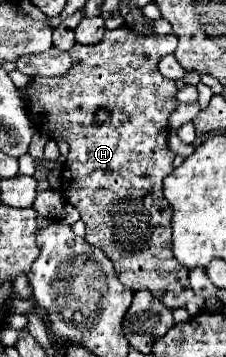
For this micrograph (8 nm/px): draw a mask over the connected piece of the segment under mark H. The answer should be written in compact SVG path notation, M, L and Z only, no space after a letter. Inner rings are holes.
M119 27L115 31L105 31L103 35L103 41L97 43L97 45L81 45L81 43L75 43L73 49L71 49L71 59L73 59L73 67L65 73L65 75L59 75L59 77L41 77L41 79L31 79L27 83L27 87L19 89L21 93L21 99L25 101L27 105L27 111L29 111L29 117L31 121L35 123L37 131L43 133L43 129L47 129L47 133L51 137L61 137L63 141L69 143L71 151L67 155L67 161L65 161L65 167L61 171L61 191L63 191L63 197L67 199L67 203L71 203L79 213L81 213L81 219L85 221L87 225L87 235L85 239L93 245L93 247L99 247L101 251L105 251L105 255L113 261L113 267L117 271L117 277L119 281L129 287L131 291L139 291L139 289L149 289L153 293L155 299L161 299L161 303L165 303L167 307L175 309L175 307L183 307L185 311L189 313L201 313L205 311L205 299L197 297L189 285L189 269L185 269L183 265L177 263L177 259L173 259L173 253L171 253L171 211L169 211L169 203L165 201L163 197L163 179L173 171L173 159L175 159L175 153L169 151L167 147L167 135L169 135L169 125L167 125L167 119L169 115L175 111L175 107L179 105L177 101L177 87L175 87L175 81L171 79L165 79L159 69L157 69L157 63L163 55L169 55L173 53L177 47L177 37L175 35L133 35L133 31L129 31L129 27ZM97 107L107 107L111 111L111 119L107 123L101 123L101 125L95 125L93 123L93 111Z

